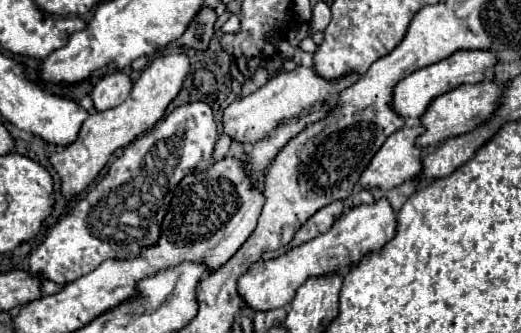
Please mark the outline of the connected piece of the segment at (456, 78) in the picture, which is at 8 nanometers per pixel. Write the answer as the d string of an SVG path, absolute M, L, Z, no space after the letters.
M461 49L461 51L455 51L447 59L437 61L433 65L427 65L423 69L417 69L415 73L407 75L405 79L401 79L395 85L393 109L401 117L419 119L425 113L425 109L429 107L429 103L437 95L443 95L443 93L447 93L453 87L459 87L463 83L481 83L485 79L487 71L495 67L495 63L497 63L497 53L495 51L487 51L487 49Z

